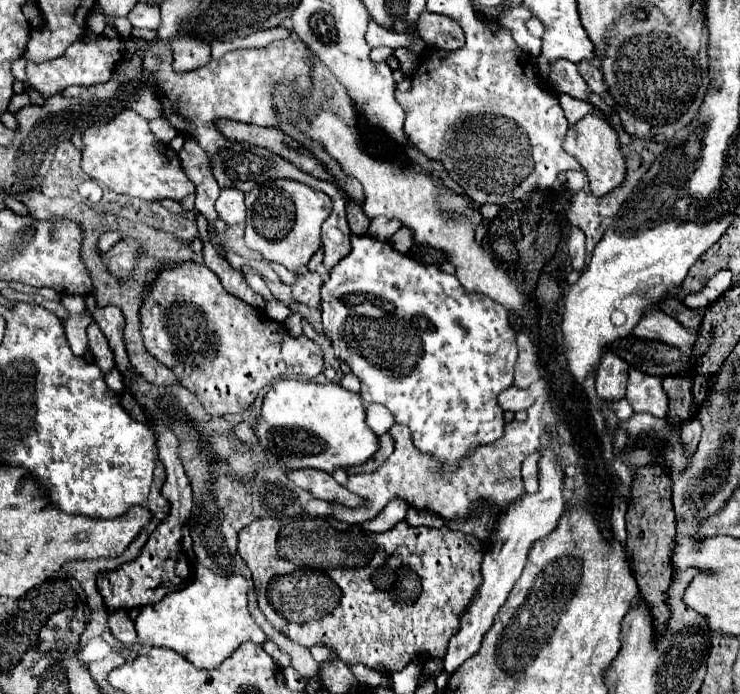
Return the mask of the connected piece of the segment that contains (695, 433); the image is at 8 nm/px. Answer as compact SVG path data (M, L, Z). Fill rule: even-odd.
M695 418L693 422L687 422L687 424L681 428L683 448L685 448L685 456L687 456L687 458L691 458L693 452L697 450L699 436L701 436L701 422L699 422L699 418Z

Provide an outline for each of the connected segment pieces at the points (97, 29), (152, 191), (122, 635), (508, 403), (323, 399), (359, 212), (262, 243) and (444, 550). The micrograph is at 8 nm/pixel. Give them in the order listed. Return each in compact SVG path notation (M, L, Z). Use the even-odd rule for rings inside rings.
M91 12L86 22L88 28L97 35L101 35L106 27L105 16L102 13Z
M131 109L123 110L105 126L90 127L83 132L81 168L89 178L105 184L113 192L149 202L165 198L183 200L185 196L195 194L195 184L183 172L177 152L171 146L157 142L147 120Z
M113 610L109 616L109 628L113 632L113 636L125 644L125 646L133 646L137 642L137 632L135 632L135 624L129 618L127 610Z
M507 388L505 392L499 394L499 402L501 402L501 408L503 410L513 410L513 412L519 412L519 410L527 410L535 398L531 396L529 390L523 390L523 388Z
M279 380L263 400L263 412L257 422L257 436L259 444L237 444L227 436L215 436L213 442L203 442L219 460L213 466L213 474L229 474L229 476L245 476L255 474L265 466L289 466L289 468L319 468L325 472L333 472L335 466L357 466L369 460L379 450L377 434L365 422L365 404L359 394L345 390L341 384L317 384L305 380ZM303 432L307 438L299 438L297 434Z
M353 200L347 202L347 220L349 220L349 226L351 226L353 234L367 234L371 220L369 220L367 214L363 212L361 204L357 204L357 202L353 202Z
M273 178L247 192L245 206L245 244L251 250L257 250L263 260L283 264L287 270L297 274L321 248L321 224L331 214L333 202L325 192L313 190L307 184L287 178Z
M297 516L297 518L285 518L285 520L277 520L277 518L263 518L263 520L255 520L249 526L245 526L239 532L239 556L247 562L247 566L253 572L253 582L257 582L255 592L257 592L257 602L259 608L263 610L265 618L277 628L281 630L287 638L293 638L295 642L301 642L303 646L315 646L315 644L323 644L329 646L331 650L337 652L339 660L343 660L345 664L357 664L363 662L365 666L379 670L379 668L389 668L391 672L399 672L403 670L413 658L417 656L431 656L431 658L443 658L447 652L447 644L449 638L459 630L459 618L461 614L467 610L469 602L473 600L475 592L481 586L481 562L485 556L487 544L479 538L475 538L473 534L463 534L463 532L455 532L447 526L443 528L427 528L427 526L409 526L405 520L395 524L391 530L387 530L387 534L373 534L367 532L359 526L353 524L345 524L345 522L337 522L335 518L311 518L311 516Z

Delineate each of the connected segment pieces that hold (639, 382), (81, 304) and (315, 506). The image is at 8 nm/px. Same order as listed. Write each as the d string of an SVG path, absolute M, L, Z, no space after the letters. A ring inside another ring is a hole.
M631 368L628 372L626 399L635 412L649 412L657 418L667 414L667 394L661 386L659 376L649 376L641 370Z
M63 296L61 304L69 312L69 318L65 320L65 332L67 332L69 346L71 346L75 356L83 356L87 352L87 344L89 344L85 328L91 322L87 306L85 306L85 298L81 298L81 296Z
M313 498L309 504L302 507L302 511L303 513L311 514L311 516L329 516L331 514L329 504L323 502L323 500L317 500L317 498Z

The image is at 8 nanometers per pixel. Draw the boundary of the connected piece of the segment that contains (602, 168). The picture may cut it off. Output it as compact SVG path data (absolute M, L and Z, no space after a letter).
M593 108L591 114L583 116L577 124L573 124L567 134L565 134L565 142L563 142L563 150L567 154L571 154L573 158L577 158L577 162L583 166L583 170L589 176L589 186L591 192L595 196L605 196L607 192L611 192L613 188L621 186L623 178L625 178L625 158L619 150L619 140L617 140L617 132L613 130L613 126L607 122L605 114L597 108Z

